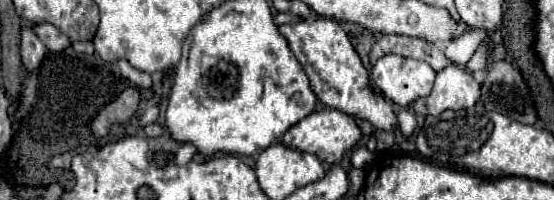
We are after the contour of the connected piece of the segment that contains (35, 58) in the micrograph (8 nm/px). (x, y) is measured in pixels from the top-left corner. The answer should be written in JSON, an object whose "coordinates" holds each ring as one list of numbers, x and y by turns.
{"coordinates":[[34,25,22,27,22,63,28,69,28,73,40,65,42,61,42,43,38,41,38,35,34,33]]}

